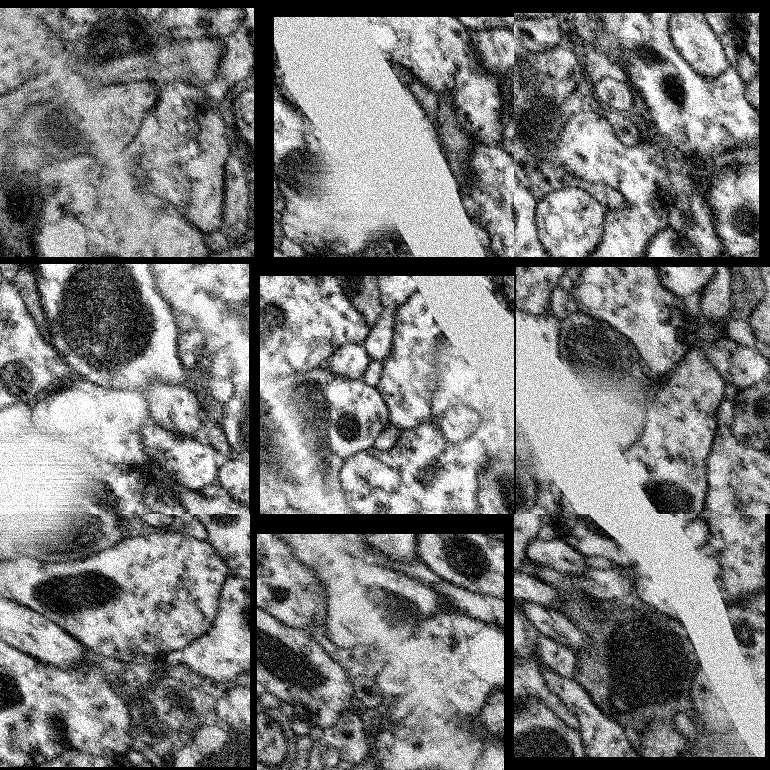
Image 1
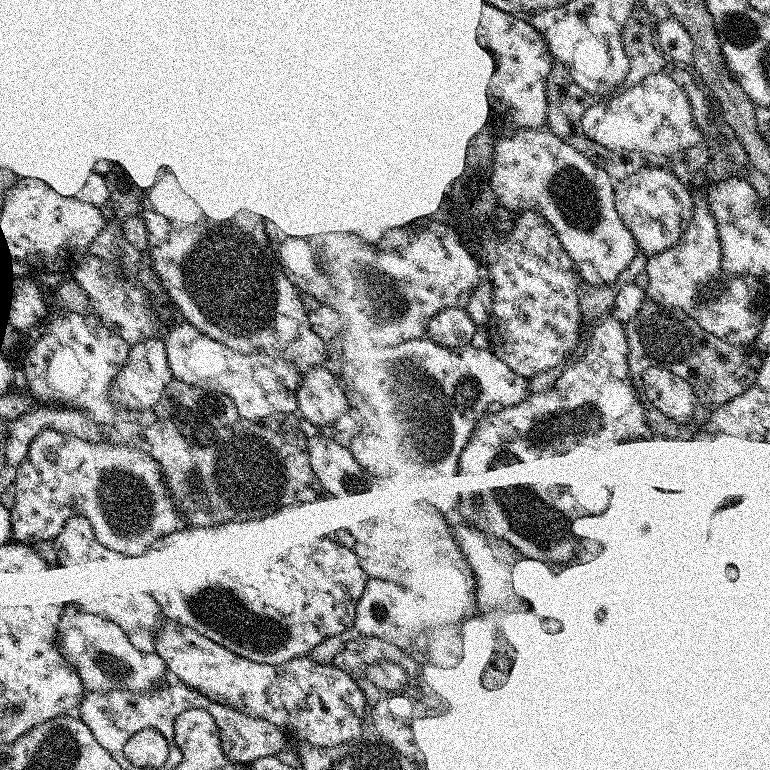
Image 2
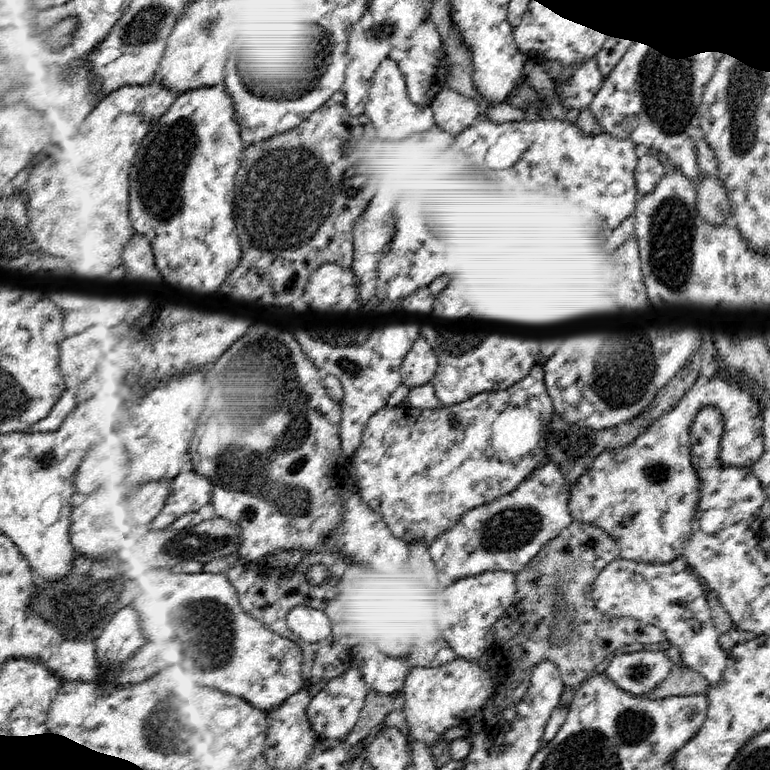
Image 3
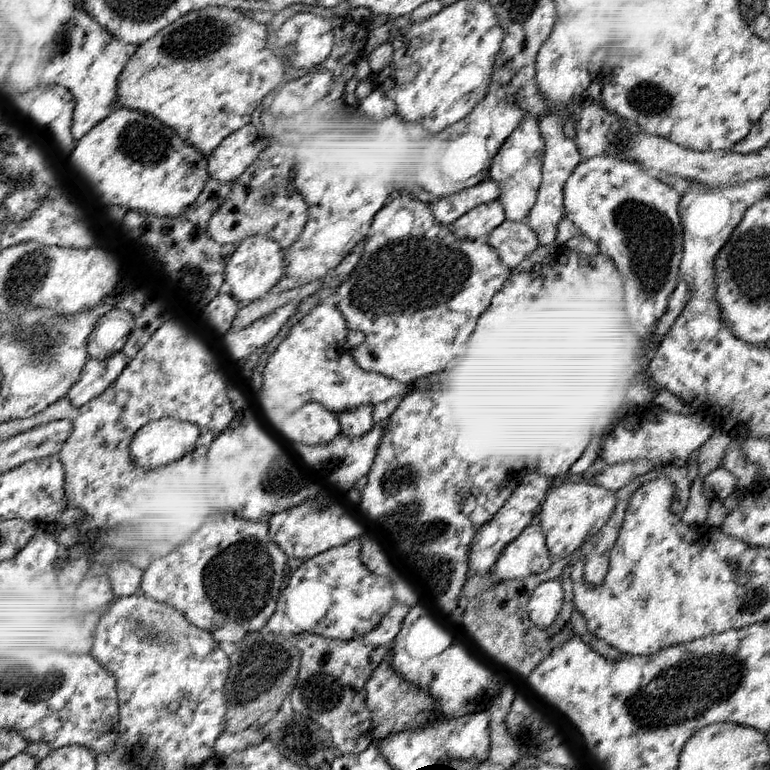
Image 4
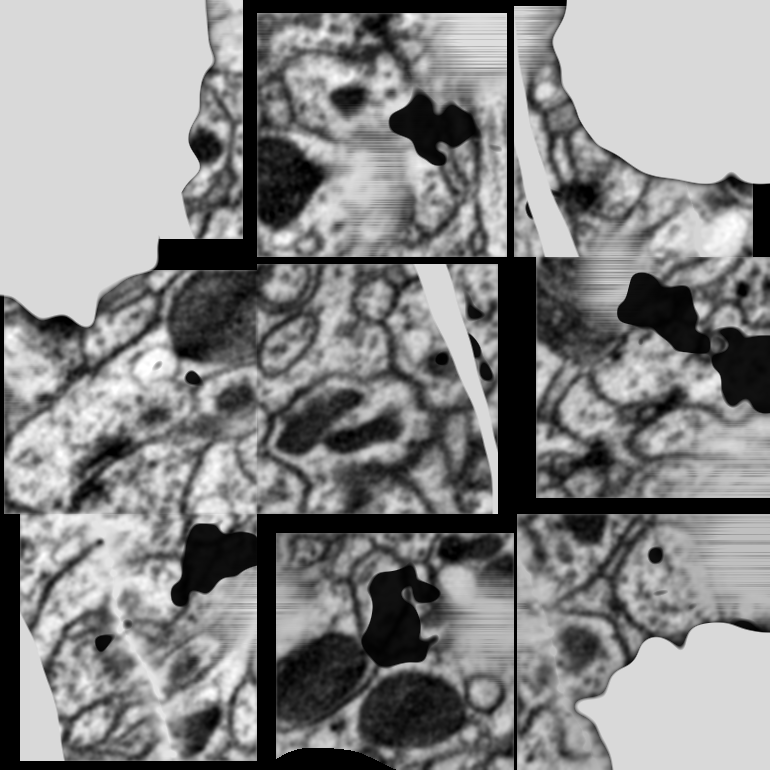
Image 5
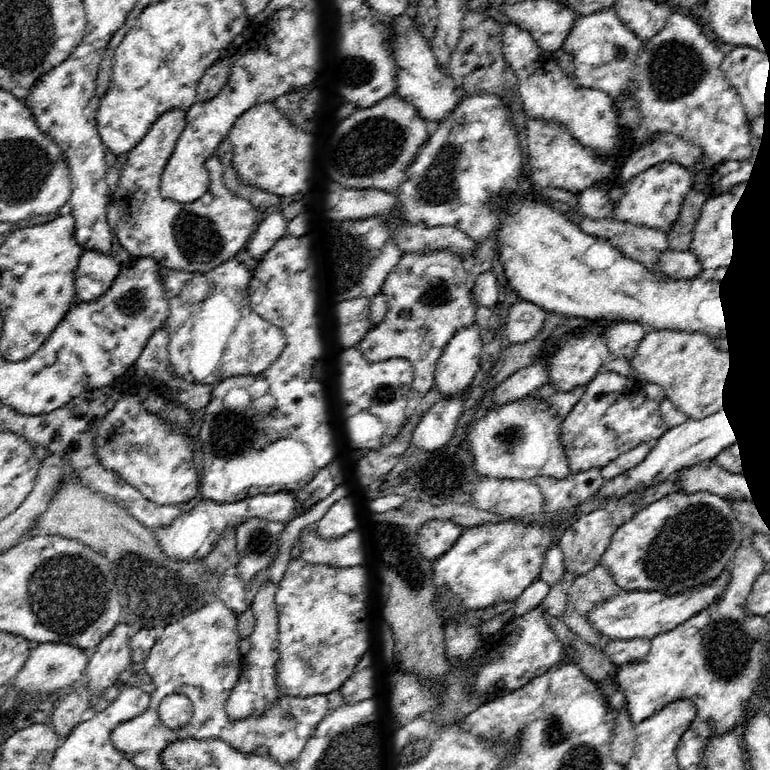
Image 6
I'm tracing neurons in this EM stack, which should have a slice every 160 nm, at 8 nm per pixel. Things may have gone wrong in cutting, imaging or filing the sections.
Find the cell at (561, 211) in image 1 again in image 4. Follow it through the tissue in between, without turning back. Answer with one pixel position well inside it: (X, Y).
(525, 554)

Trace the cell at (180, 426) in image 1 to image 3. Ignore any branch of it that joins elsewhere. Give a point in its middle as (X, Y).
(331, 291)

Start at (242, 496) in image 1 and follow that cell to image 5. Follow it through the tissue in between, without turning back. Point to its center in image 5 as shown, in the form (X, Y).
(251, 711)

